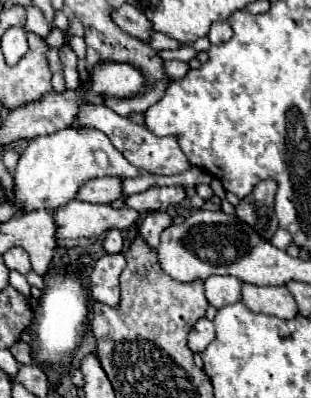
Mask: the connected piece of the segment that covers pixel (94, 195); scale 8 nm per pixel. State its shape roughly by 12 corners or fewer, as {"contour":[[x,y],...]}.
{"contour":[[122,177],[86,181],[78,197],[88,203],[112,203],[124,195]]}

